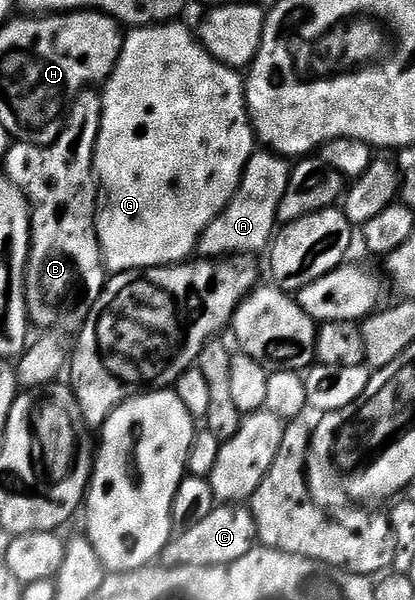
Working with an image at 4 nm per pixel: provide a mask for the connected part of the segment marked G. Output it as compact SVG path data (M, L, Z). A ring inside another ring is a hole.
M175 20L131 29L123 37L118 63L104 83L102 123L98 133L98 143L94 149L94 172L98 175L100 187L96 225L102 258L106 261L107 271L114 274L153 266L172 266L187 261L197 251L198 241L204 228L208 228L208 224L216 220L219 212L230 203L232 196L238 191L242 173L246 170L248 160L256 149L256 131L254 125L250 123L250 110L246 106L246 84L243 75L235 67L226 66L220 59L215 58L196 37L195 31L193 34L188 27L181 26L180 23L181 21Z

